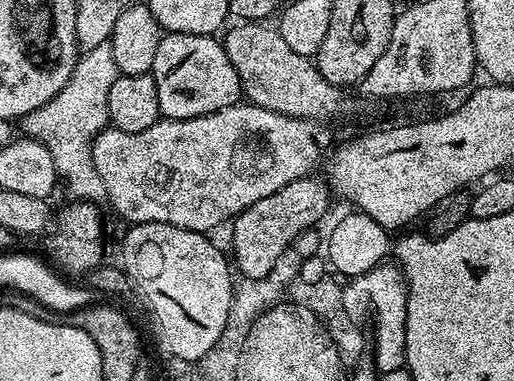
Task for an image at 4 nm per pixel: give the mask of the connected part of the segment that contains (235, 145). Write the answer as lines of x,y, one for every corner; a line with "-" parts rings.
239,102
228,106
224,110
216,110
212,114
204,114
196,118
184,118
183,120
167,120
159,118
155,124
148,126
143,132
125,132
113,126
102,129
102,133
94,139
91,146
92,160
100,178
106,184
108,204
111,204
120,215
126,219
127,225
143,224
144,222
160,222
180,226
184,230
201,232
203,234
213,233
213,228
218,228
222,223
233,221
234,217
241,214
252,202
260,202
260,198
268,198
268,194
276,194
284,186
296,182
301,176
309,176
315,171
318,159
322,156
322,143
326,136
322,133
323,125
313,120
301,120
296,116
285,116
279,112
268,110
264,106
256,106
249,102

